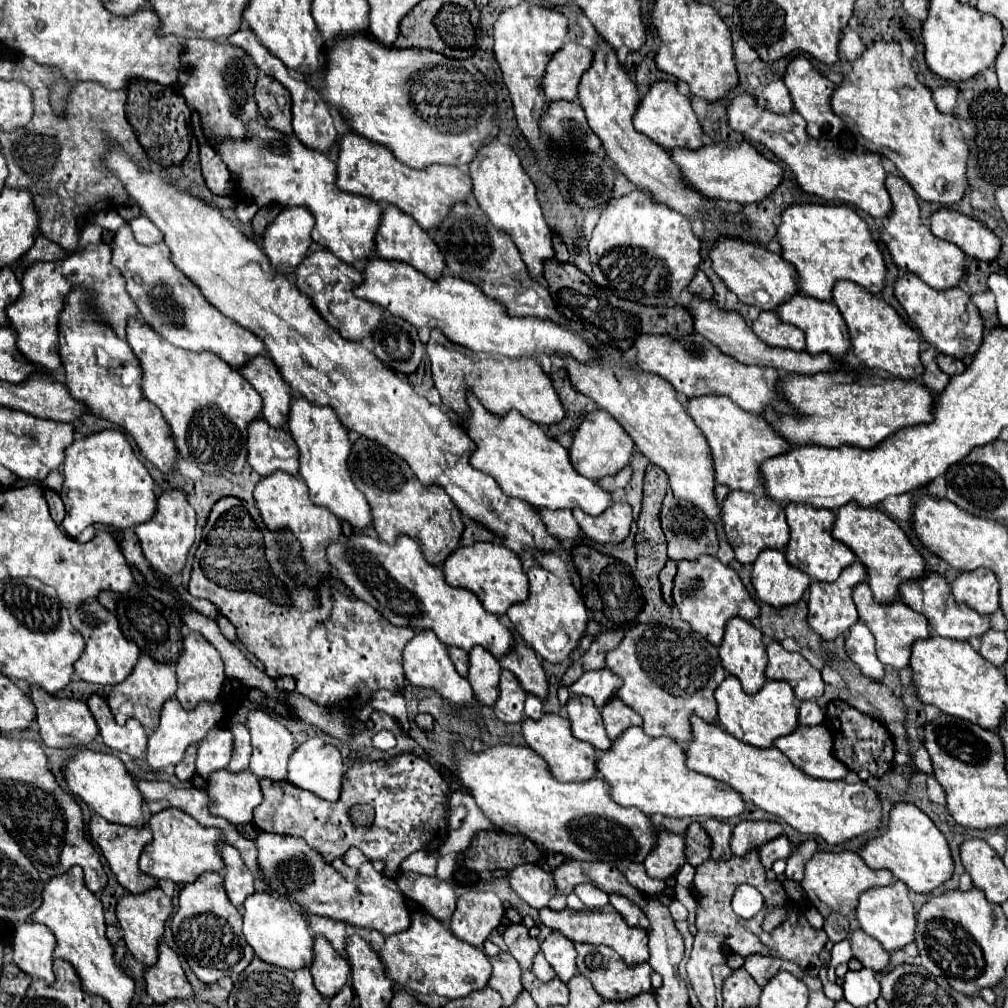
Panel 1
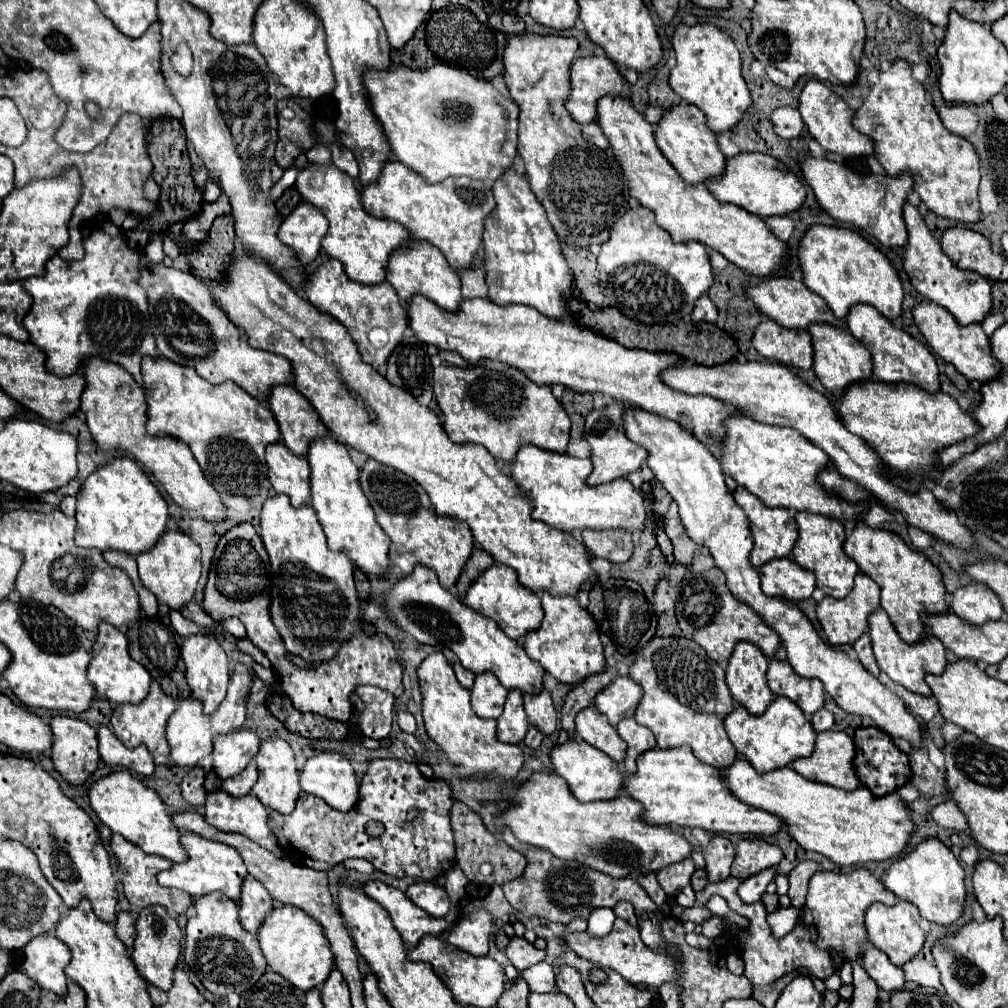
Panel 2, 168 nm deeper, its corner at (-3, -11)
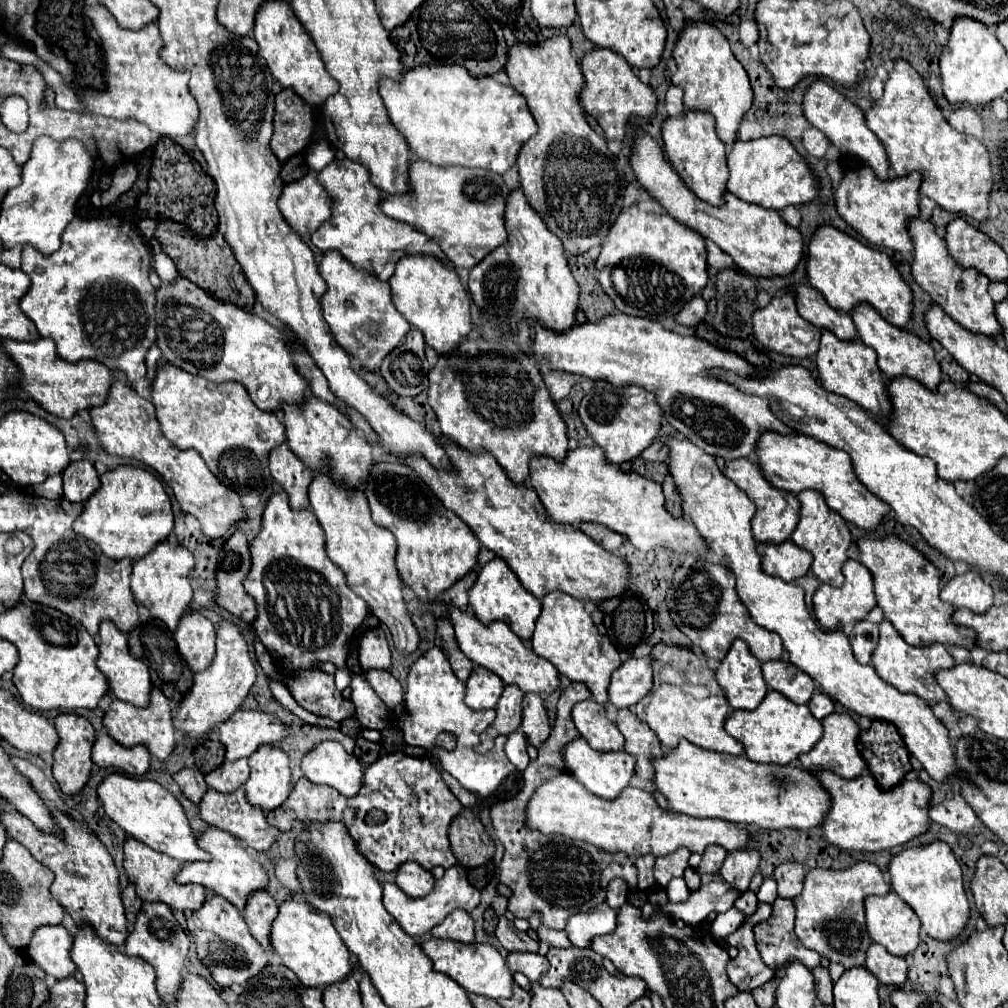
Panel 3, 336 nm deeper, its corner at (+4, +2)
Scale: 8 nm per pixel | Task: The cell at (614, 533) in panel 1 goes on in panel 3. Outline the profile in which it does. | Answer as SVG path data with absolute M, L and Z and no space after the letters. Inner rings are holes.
M580 523L578 525L580 531L584 531L588 537L592 537L596 543L600 543L606 551L618 551L618 547L622 545L624 537L600 523Z

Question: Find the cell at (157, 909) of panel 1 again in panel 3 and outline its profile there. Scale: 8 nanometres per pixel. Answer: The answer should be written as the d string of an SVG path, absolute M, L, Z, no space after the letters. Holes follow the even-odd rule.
M146 901L136 917L132 933L126 939L126 953L140 955L156 969L156 989L160 995L174 995L178 991L182 971L186 969L184 959L188 957L188 949L190 949L190 939L174 919L172 909L160 901L154 903Z

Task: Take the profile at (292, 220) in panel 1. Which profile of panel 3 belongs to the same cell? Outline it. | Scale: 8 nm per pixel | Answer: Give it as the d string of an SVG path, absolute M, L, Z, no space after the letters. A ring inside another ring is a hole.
M314 171L300 181L286 185L278 207L286 223L300 233L314 233L330 217L330 197L320 189Z

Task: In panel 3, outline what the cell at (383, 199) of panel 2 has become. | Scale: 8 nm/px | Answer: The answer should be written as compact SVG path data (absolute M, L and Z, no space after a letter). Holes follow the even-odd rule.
M410 161L408 185L410 191L404 195L382 197L380 211L416 227L428 239L436 241L454 267L472 269L504 243L504 199L508 187L498 173L464 167L440 169L428 161Z

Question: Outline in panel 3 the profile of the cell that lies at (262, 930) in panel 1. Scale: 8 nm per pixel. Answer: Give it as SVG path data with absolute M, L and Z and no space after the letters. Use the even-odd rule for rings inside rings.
M288 899L278 907L278 915L272 921L270 945L282 963L294 971L304 987L324 989L326 985L342 981L350 971L350 953L334 929L328 913L314 909L302 899Z

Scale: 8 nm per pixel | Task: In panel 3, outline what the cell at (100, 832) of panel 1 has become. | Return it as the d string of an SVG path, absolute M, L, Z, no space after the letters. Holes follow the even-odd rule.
M126 837L126 841L124 841L124 871L128 875L128 881L136 887L136 895L142 901L162 901L170 909L196 911L196 909L202 907L202 903L204 903L206 895L208 895L206 887L178 885L174 881L174 875L176 875L176 871L180 871L180 861L150 849L148 845L136 841L134 837Z

